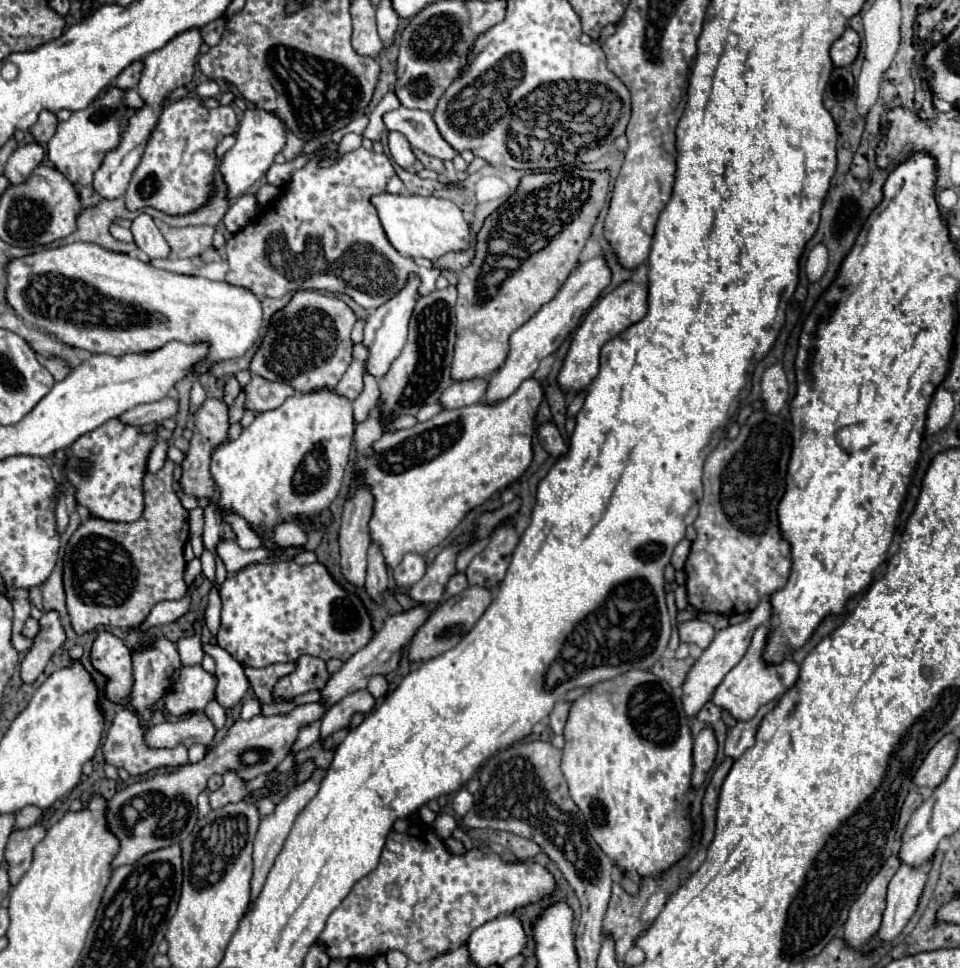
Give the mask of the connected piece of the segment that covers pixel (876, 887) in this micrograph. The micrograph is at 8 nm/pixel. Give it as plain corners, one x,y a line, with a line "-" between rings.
890,856
880,872
870,880
864,894
852,904
848,920
844,924
844,938
850,942
850,946
862,948
880,928
882,912
886,906
886,888
890,878
896,874
900,866
898,856

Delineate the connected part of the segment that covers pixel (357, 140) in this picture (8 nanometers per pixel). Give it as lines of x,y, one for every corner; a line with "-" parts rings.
346,134
346,136
342,138
342,142
340,142
338,152
340,152
340,154
352,152
352,150
356,150
356,148
360,148
360,146
362,146
362,136
360,136
360,134

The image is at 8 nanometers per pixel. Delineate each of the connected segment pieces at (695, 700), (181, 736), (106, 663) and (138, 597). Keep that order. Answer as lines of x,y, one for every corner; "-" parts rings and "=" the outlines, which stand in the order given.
760,602
748,616
748,620
740,622
740,624
734,624
734,626
728,626
720,632
716,632
712,644
704,650
704,654
694,662
694,666
688,670
686,674
686,680
682,684
682,708
684,708
684,714
688,718
694,718
702,706
712,698
714,690
718,688
718,684
724,680
726,672
730,672
744,656
748,644
750,644
750,638
754,634
754,630
760,626
760,624
766,624
772,616
772,608
770,608
770,602
=
192,712
188,720
180,720
176,724
162,722
148,730
146,744
150,748
174,748
178,744
192,746
192,744
204,744
210,746
214,740
216,728
208,720
204,712
=
102,630
92,642
90,662
94,670
98,670
106,678
104,694
114,704
122,704
132,710
130,694
134,686
132,678
132,658
130,648
126,648
124,640
=
174,462
166,464
156,474
144,476
144,512
136,522
110,522
96,516
84,520
66,544
64,554
64,592
66,606
72,618
72,628
76,634
94,630
96,626
136,626
146,620
152,606
162,600
180,600
186,594
184,570
186,562
182,548
188,542
190,526
188,512
182,508
178,496
172,490
172,470

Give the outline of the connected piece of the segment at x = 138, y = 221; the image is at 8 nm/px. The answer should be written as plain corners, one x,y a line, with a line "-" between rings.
140,214
132,220
130,226
132,234
134,234
134,242
136,246
146,252
150,258
168,258
170,254
170,246
166,244
166,240
162,238
160,230
156,228
154,220
148,214

